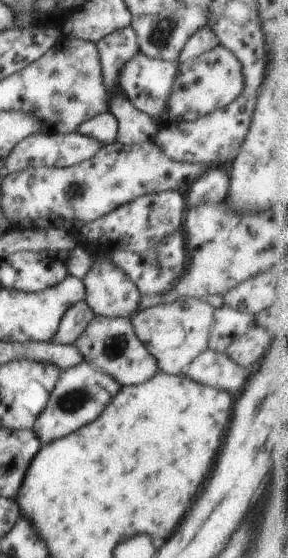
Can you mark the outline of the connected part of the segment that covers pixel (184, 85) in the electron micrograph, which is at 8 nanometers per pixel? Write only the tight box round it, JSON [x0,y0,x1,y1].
[162,44,244,124]

